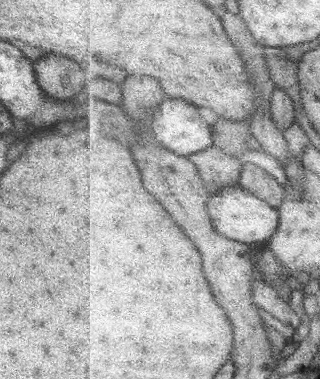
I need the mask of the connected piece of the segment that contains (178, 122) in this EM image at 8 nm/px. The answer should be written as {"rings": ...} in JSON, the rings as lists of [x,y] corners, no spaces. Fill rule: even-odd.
{"rings":[[[168,97],[153,117],[152,131],[164,147],[186,157],[215,146],[215,137],[212,137],[213,126],[202,117],[200,107],[187,99]]]}

